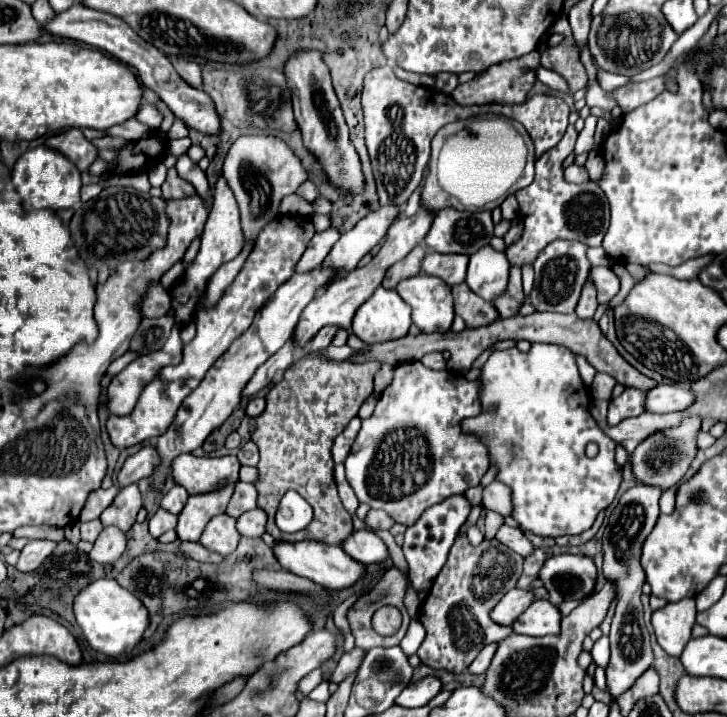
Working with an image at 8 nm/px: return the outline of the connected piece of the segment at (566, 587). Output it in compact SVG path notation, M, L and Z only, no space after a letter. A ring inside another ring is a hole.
M557 554L541 566L539 580L547 588L549 600L559 606L565 600L587 598L595 588L597 568L587 556Z

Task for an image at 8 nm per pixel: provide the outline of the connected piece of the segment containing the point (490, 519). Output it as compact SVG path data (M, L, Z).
M483 508L483 510L486 511L484 539L491 540L495 537L499 526L504 523L504 519L500 514L492 510L486 508Z

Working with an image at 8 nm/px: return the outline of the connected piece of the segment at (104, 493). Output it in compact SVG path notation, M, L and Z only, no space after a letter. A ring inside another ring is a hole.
M111 486L109 490L99 488L99 490L91 492L89 498L87 498L87 502L85 502L85 506L83 506L83 510L81 510L81 514L79 514L79 522L99 518L101 512L103 512L111 502L113 502L113 496L115 496L113 486Z

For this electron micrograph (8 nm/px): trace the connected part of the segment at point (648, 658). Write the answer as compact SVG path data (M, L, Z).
M637 484L629 488L619 504L613 508L609 516L609 524L603 532L603 574L613 586L617 586L617 608L611 622L611 660L607 666L607 692L617 698L633 682L653 664L653 650L649 642L649 632L643 620L643 604L641 604L641 586L645 584L645 572L641 570L641 546L649 532L653 530L659 516L659 486Z

